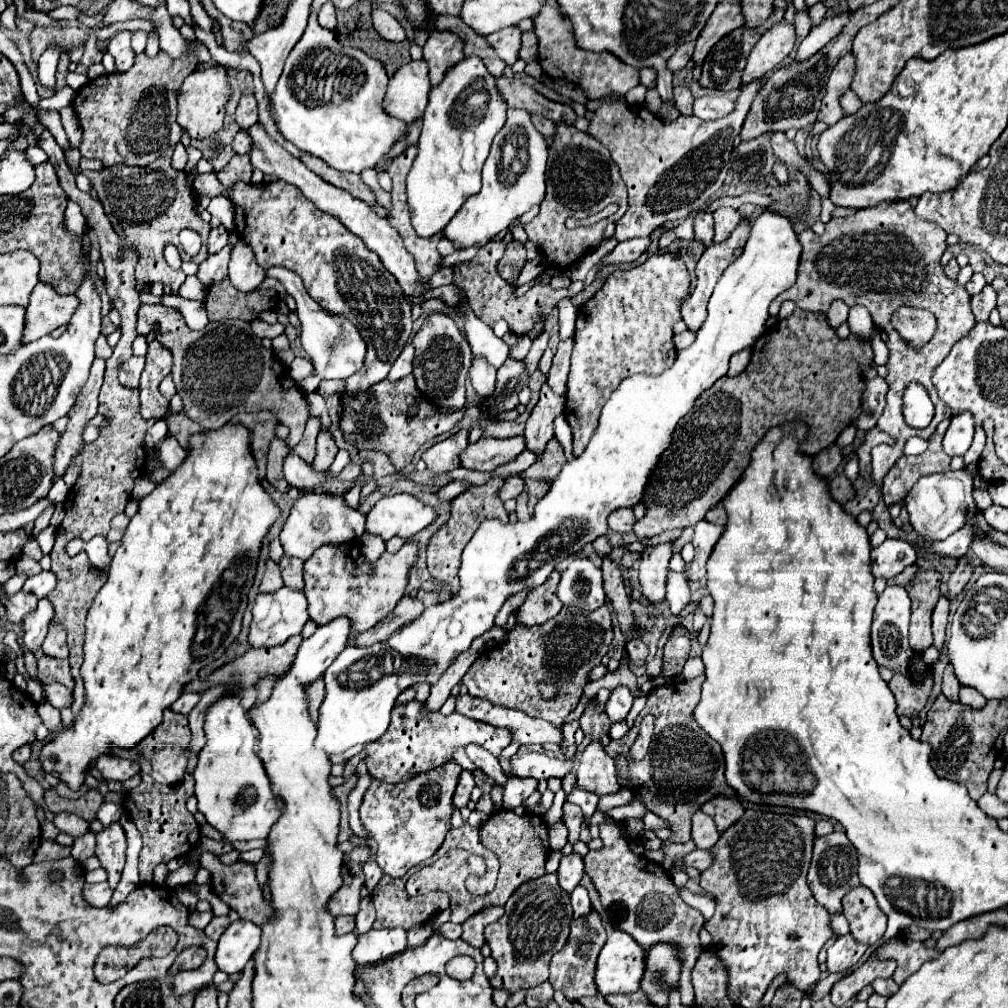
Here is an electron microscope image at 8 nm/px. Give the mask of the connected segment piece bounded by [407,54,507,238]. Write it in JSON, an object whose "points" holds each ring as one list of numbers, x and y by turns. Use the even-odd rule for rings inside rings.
{"points":[[475,54,465,56,461,62,447,68,441,84,431,88,429,106,423,116,423,130,419,136,419,154,407,176,407,202,411,208,413,228,419,236,427,238,443,230,449,224,449,220,455,216,455,212,461,208,463,200,479,192,481,168,489,156,489,148,495,134,505,124,505,112,507,112,507,102,501,98,497,90,495,76,487,70,485,62],[479,78,483,78,485,94,487,94,487,106,483,112,475,112,465,102,465,98,475,90,473,84],[465,130,473,130,471,150,477,150,477,154,471,154,471,162,461,162,467,146,463,142]]}

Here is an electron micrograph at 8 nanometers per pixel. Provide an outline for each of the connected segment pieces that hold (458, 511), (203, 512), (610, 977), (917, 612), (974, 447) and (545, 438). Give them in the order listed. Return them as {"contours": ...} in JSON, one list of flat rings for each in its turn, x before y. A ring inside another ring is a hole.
{"contours":[[[491,480,483,486,469,486,465,492,461,492,457,498,451,500,451,516,445,522,445,526,441,526,437,530,437,534,431,538,429,546,427,546,427,568,429,574,447,584,449,592,455,594,459,590,459,566,461,566,461,552,465,548,465,544,471,540,471,536,475,534,475,530,479,528,481,522,489,520,489,518,497,518,501,522,509,522,509,514,503,508,503,502,499,500,497,492,503,486,503,480]],[[225,424,217,430,207,430,201,434,193,434,189,438,189,450,187,450,187,458,181,462,181,466,177,470,171,472,169,478,165,478,163,482,157,484,157,488,145,496,139,502,139,512,131,518,121,544,111,560,111,568,109,568,109,576,107,582,103,584,103,588,99,590,99,594,95,596,89,614,87,614,87,636,85,636,85,660,83,660,83,668,81,668,81,676,85,682,85,706,81,710,81,714,75,720,75,726,71,730,63,730,55,736,55,740,51,740,49,744,45,744,43,752,41,752,41,766,43,770,51,772,53,776,57,776,59,780,67,782,69,788,77,790,79,784,83,782,83,774,87,770,87,766,99,758,101,754,105,754,107,748,111,746,119,746,119,748,133,748,135,744,139,744,155,726,161,724,163,718,163,710,167,706,171,706,183,690,183,684,191,682,197,678,199,670,211,662,215,662,217,658,221,658,225,654,225,650,229,648,229,644,233,644,233,640,239,636,241,632,241,620,243,620,243,612,247,608,247,594,253,586,255,580,255,566,259,560,259,550,261,544,265,540,265,536,269,534,269,528,275,524,275,520,281,516,281,508,277,506,277,502,271,498,271,494,261,486,259,476,257,476,257,464,255,464,255,456,251,452,251,430,245,424],[235,556,245,556,241,560,235,560],[231,560,235,560,227,572,223,572,223,568,227,568,227,564,231,564],[251,560,251,564,249,564]],[[617,928,607,938,597,960,595,984,599,994,639,990,645,968,645,950,627,932]],[[920,569,917,578,905,586,911,598,911,626,909,626,909,642,915,652,921,652,933,644,931,636,931,612,941,598,941,572]],[[977,426,977,432,975,432,975,438,973,438,973,444,971,444,967,456,963,456,963,458,965,458,965,464,977,462,979,456,981,456,981,452,983,452,983,446,985,446,985,432,983,432,981,426]],[[545,382,541,388,539,402,527,420,525,442,529,450,535,450,537,454,543,452,545,444,553,438,553,420,563,412,563,408,565,408,565,398,557,396]]]}

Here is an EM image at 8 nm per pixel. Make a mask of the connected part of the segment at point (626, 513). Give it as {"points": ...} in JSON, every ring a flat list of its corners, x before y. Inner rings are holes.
{"points":[[617,508,611,512,611,516,607,518,607,524,613,532,631,532,633,530,633,524,635,524,635,518,633,518,633,510,631,508]]}

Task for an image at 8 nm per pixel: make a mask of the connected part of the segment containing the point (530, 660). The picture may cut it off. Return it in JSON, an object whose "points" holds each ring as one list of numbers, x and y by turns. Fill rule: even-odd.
{"points":[[567,606,561,608,555,618,543,624,525,626,517,622,509,630,507,640,491,650,485,650,473,662,461,682,469,688,471,696,487,698,491,704,521,710,529,716,543,718,553,726,563,728,565,716,579,704,583,688,589,682,589,674,597,664,601,664,611,640,613,628,607,606,593,612],[541,684,557,686,559,696,543,700,543,696,539,696]]}

